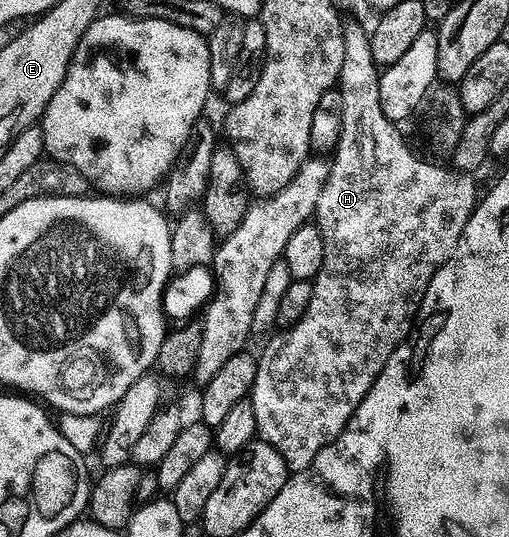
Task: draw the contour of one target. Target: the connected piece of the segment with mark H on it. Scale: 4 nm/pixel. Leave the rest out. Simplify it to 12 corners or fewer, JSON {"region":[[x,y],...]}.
{"region":[[347,22],[324,265],[248,396],[291,472],[344,430],[480,198],[410,152]]}

